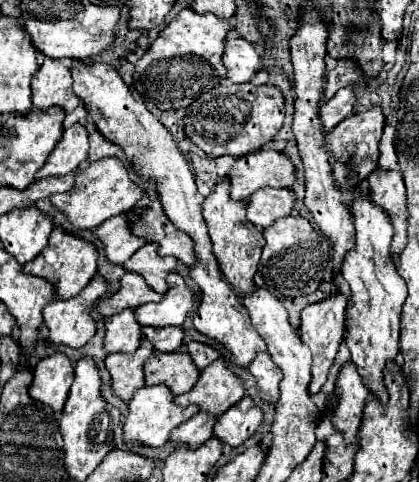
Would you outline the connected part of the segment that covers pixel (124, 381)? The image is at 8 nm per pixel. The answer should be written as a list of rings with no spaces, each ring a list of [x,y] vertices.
[[[143,340],[135,354],[125,352],[107,354],[105,364],[113,378],[113,390],[121,400],[129,402],[133,398],[133,392],[145,384],[143,364],[147,358],[151,358],[153,352],[155,352],[153,344],[149,340]]]

